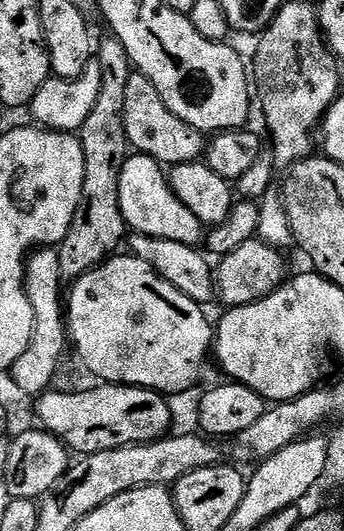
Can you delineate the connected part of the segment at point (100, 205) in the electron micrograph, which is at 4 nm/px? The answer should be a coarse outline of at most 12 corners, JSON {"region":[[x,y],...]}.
{"region":[[100,45],[101,92],[77,134],[81,203],[57,246],[67,283],[116,256],[129,233],[121,167],[133,66]]}

